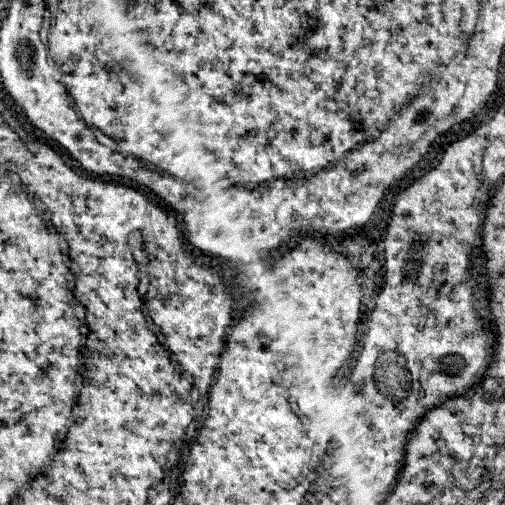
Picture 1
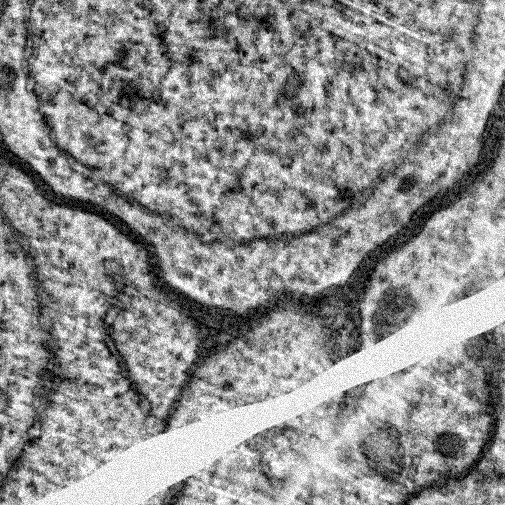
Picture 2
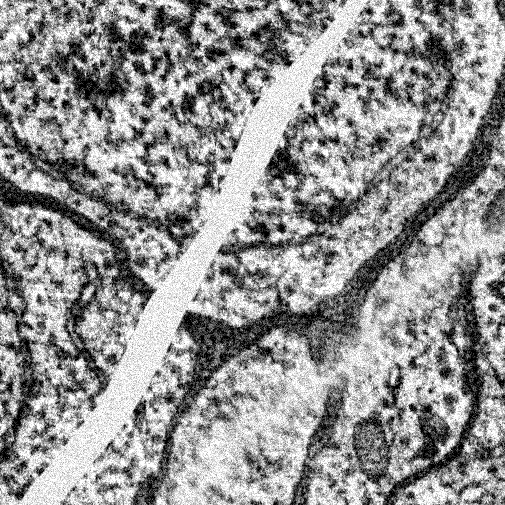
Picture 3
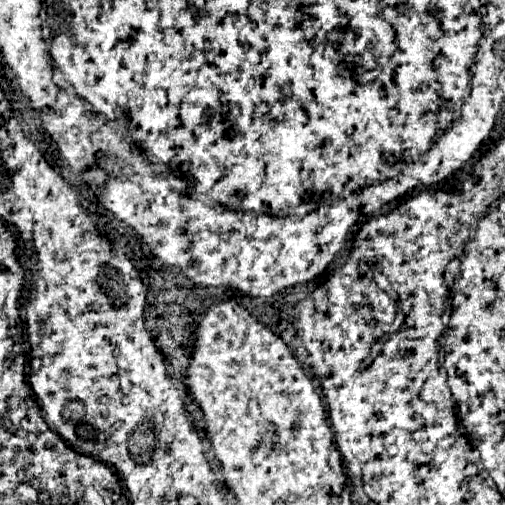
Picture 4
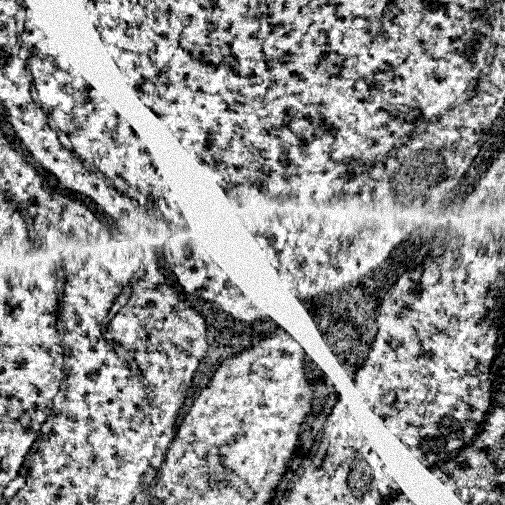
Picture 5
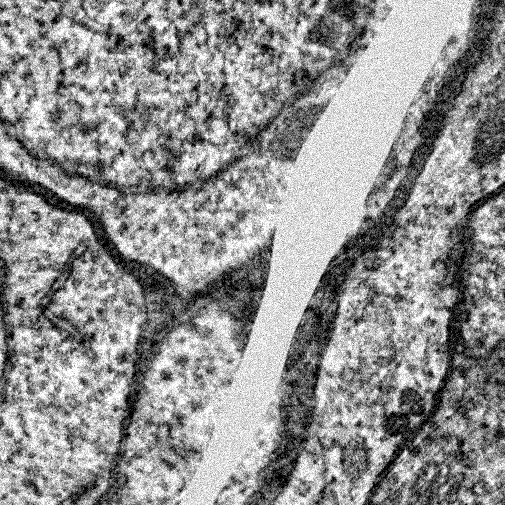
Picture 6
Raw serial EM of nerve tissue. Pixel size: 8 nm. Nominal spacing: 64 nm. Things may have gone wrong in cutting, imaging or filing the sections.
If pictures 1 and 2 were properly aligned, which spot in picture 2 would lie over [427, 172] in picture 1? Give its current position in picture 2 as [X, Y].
[408, 239]

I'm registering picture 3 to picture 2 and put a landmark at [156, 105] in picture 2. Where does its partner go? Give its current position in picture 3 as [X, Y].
[114, 98]

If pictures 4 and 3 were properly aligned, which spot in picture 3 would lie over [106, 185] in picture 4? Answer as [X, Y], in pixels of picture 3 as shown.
[396, 219]

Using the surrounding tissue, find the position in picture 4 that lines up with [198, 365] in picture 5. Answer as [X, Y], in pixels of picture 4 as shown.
[304, 348]

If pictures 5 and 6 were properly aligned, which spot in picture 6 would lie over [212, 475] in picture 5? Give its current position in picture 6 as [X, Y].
[177, 447]

